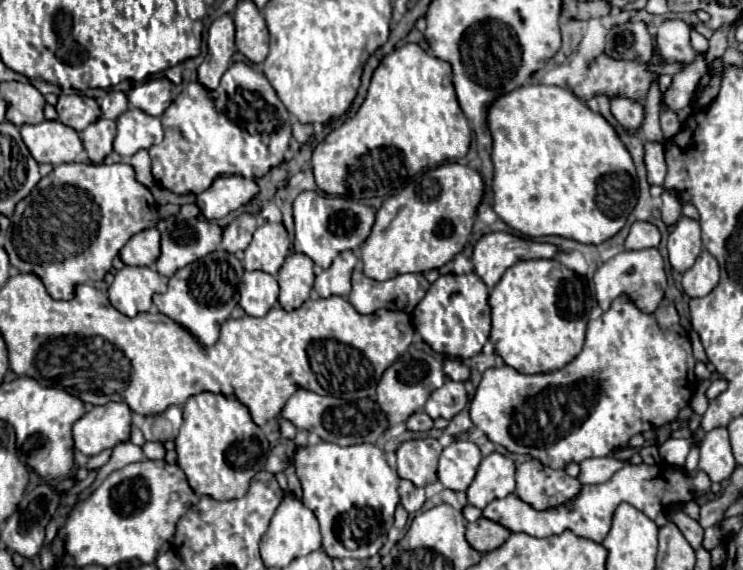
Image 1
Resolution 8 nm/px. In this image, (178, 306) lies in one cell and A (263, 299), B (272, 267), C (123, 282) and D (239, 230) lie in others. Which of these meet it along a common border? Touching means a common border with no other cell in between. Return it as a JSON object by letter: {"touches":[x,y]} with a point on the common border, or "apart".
{"A":{"touches":[237,288]},"B":{"touches":[241,263]},"C":{"touches":[160,293]},"D":{"touches":[226,250]}}

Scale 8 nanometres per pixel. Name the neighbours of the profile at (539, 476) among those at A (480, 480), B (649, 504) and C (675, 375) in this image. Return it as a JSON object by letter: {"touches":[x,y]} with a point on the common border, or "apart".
{"A":{"touches":[515,477]},"B":{"touches":[548,509]},"C":{"touches":[543,464]}}

